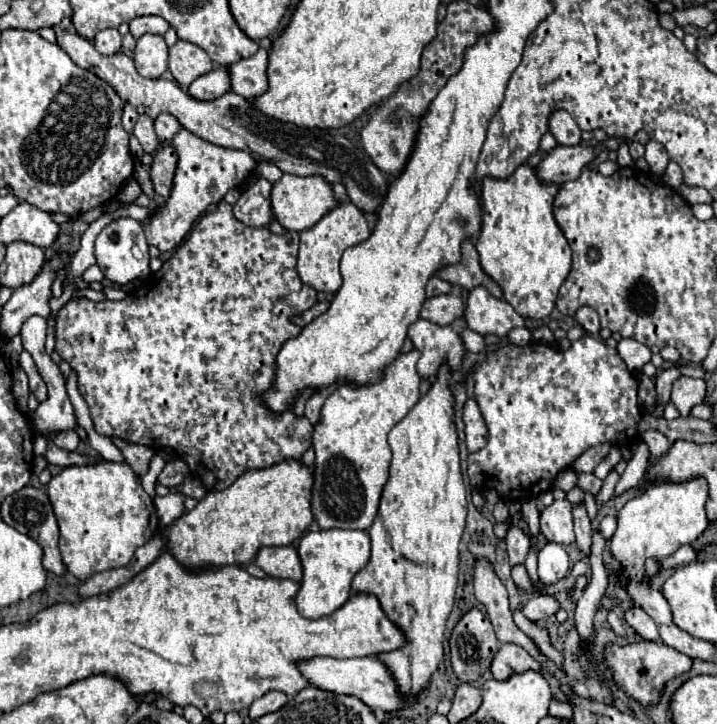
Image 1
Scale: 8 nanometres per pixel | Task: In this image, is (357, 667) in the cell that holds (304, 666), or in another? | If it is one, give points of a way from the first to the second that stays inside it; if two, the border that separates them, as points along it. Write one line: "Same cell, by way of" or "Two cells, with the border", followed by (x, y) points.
Same cell, by way of (330, 676)

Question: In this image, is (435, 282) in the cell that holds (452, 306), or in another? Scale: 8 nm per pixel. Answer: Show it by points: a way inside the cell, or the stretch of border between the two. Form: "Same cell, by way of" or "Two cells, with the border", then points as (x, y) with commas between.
Two cells, with the border (427, 297), (433, 298), (434, 296), (439, 296), (440, 294), (449, 294), (455, 292)

